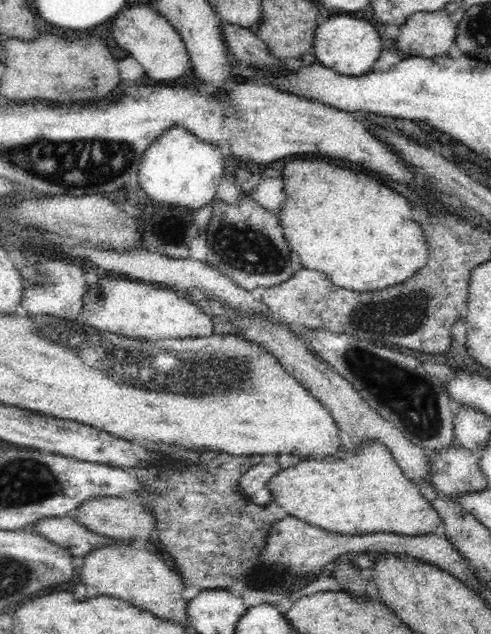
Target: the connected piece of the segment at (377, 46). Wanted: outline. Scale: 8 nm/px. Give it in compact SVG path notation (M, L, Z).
M332 16L322 20L315 30L312 51L322 66L336 70L338 74L358 76L372 69L378 54L382 52L382 38L376 27L354 16Z

